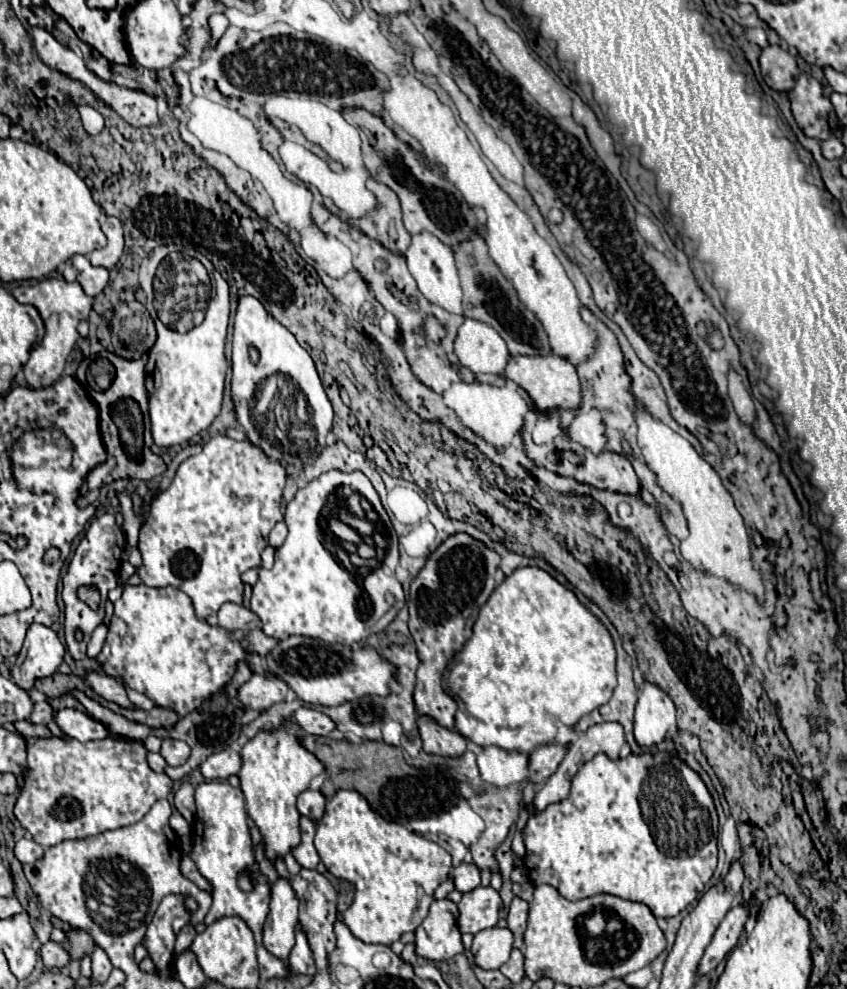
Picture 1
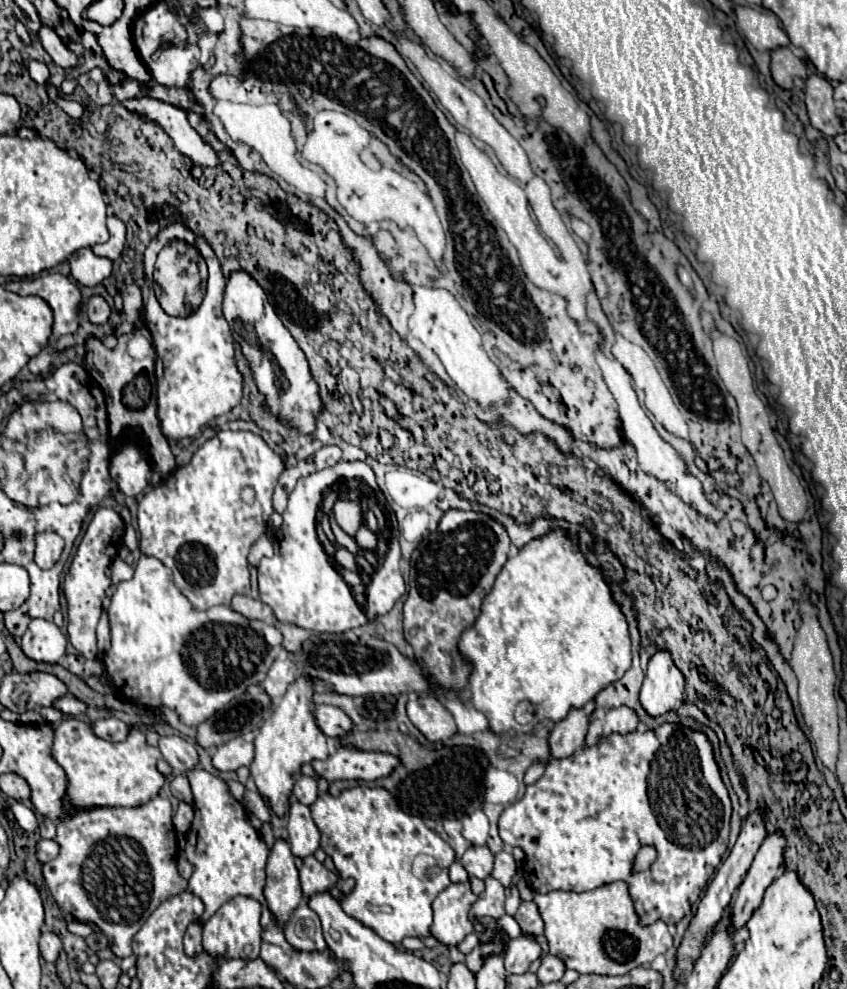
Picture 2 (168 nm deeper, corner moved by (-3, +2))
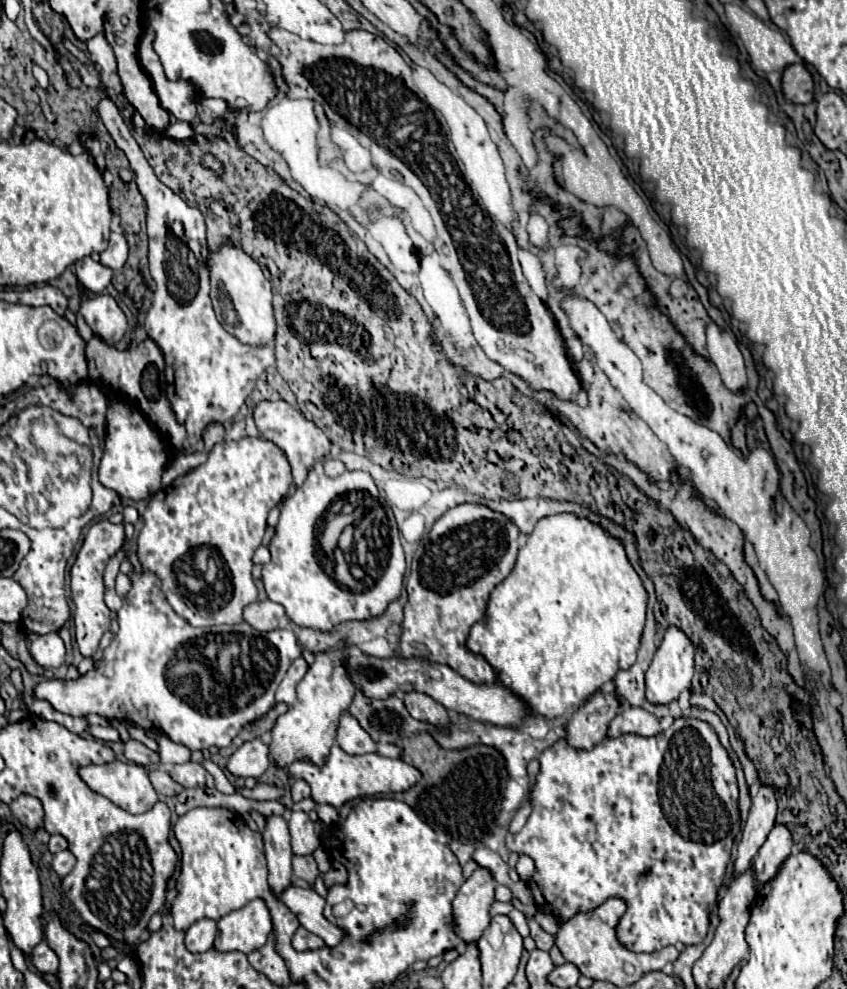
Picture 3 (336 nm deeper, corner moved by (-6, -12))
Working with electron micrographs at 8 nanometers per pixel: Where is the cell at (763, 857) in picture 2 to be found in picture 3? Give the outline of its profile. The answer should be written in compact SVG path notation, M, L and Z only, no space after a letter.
M775 823L775 827L767 835L765 843L761 845L761 849L755 857L753 867L755 867L757 879L759 879L759 887L763 887L763 883L767 883L767 879L775 877L775 871L779 871L779 865L783 863L783 859L787 859L791 849L793 849L793 841L791 841L789 829L781 823Z

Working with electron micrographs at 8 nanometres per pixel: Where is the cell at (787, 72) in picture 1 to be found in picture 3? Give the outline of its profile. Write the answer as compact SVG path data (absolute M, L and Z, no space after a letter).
M795 63L783 73L783 93L793 103L813 101L813 77L803 63Z

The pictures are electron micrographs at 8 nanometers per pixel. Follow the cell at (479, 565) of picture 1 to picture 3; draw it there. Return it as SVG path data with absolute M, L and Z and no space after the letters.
M461 503L443 513L419 541L407 579L407 605L399 649L403 657L423 657L449 665L475 683L493 683L497 673L483 655L469 651L469 629L483 619L491 591L511 573L519 551L517 525L481 503Z

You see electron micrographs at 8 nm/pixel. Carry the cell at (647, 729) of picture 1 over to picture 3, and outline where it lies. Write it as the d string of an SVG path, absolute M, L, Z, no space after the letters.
M671 625L657 647L657 653L645 673L645 683L647 683L647 699L653 703L669 703L679 697L679 693L687 687L691 687L691 677L693 677L693 667L695 667L695 651L697 647L689 641L689 637L675 625Z

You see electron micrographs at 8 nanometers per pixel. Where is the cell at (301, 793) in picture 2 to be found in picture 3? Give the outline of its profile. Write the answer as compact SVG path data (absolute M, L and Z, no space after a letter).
M295 779L293 785L291 785L291 797L293 797L293 801L301 801L301 799L305 799L309 795L311 795L309 785L303 779Z

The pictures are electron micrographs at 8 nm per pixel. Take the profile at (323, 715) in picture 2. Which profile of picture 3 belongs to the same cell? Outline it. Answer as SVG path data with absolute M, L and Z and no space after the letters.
M349 713L341 715L341 723L339 723L339 731L337 731L337 743L349 755L377 753L377 743L359 725L359 721Z

